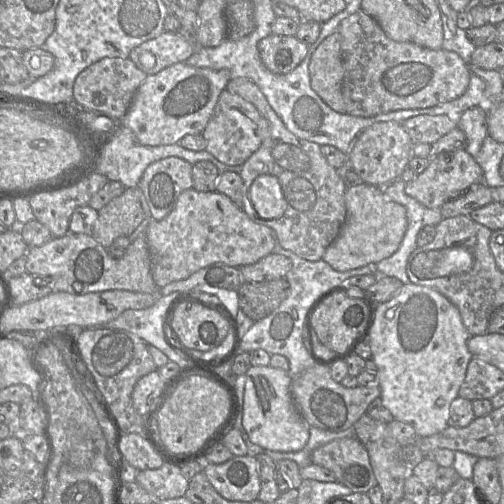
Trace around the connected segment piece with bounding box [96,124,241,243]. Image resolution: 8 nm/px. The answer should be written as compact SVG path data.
M118 124L117 129L117 138L113 141L110 147L107 148L105 154L103 154L102 159L103 165L99 166L99 170L96 170L97 173L105 175L108 180L110 181L119 181L121 182L126 188L134 188L134 193L138 200L141 203L143 212L144 212L144 219L141 224L129 235L129 241L132 243L137 237L140 235L146 234L146 230L148 228L149 223L153 220L150 212L150 208L147 204L143 191L138 187L138 183L149 164L152 162L167 158L167 157L178 157L188 161L190 164L195 164L198 161L208 160L211 161L216 167L219 169L220 172L225 171L233 171L240 174L241 165L239 166L229 166L214 156L212 156L206 150L202 151L194 151L189 150L182 147L179 143L171 144L171 145L160 145L160 146L146 146L141 145L132 130L125 126L120 126Z

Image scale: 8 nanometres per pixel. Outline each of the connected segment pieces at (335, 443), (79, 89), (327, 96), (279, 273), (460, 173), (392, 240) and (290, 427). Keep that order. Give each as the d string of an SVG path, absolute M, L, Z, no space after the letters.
M355 437L333 440L311 454L312 464L330 470L339 483L356 493L367 493L378 485L366 448Z
M105 57L78 74L73 86L74 100L83 107L122 119L132 103L139 86L148 75L128 58Z
M339 31L326 37L312 54L309 63L312 89L334 111L346 113L342 95L344 66Z
M270 253L254 264L240 267L244 282L261 282L284 278L292 268L292 261L280 254Z
M465 149L441 153L429 159L428 167L411 181L405 182L405 193L430 209L440 209L443 204L453 200L470 188L483 184L483 171L476 158L471 156Z
M362 183L345 192L346 219L322 259L334 270L344 272L390 257L400 246L408 227L404 206L386 197L383 188Z
M251 366L245 373L242 422L250 441L277 452L301 451L309 440L309 425L291 396L292 378L288 371L271 366Z

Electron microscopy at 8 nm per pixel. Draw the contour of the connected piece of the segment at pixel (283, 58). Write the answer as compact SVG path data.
M270 34L258 43L262 63L274 74L293 71L304 60L308 47L296 36L275 34Z

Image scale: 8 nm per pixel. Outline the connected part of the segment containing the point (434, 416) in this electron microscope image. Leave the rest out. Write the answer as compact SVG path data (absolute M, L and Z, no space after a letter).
M412 282L403 284L391 300L377 304L369 332L372 359L377 366L380 398L394 419L410 424L420 437L437 434L448 425L450 404L457 398L473 355L467 348L471 337L458 308L439 292Z

